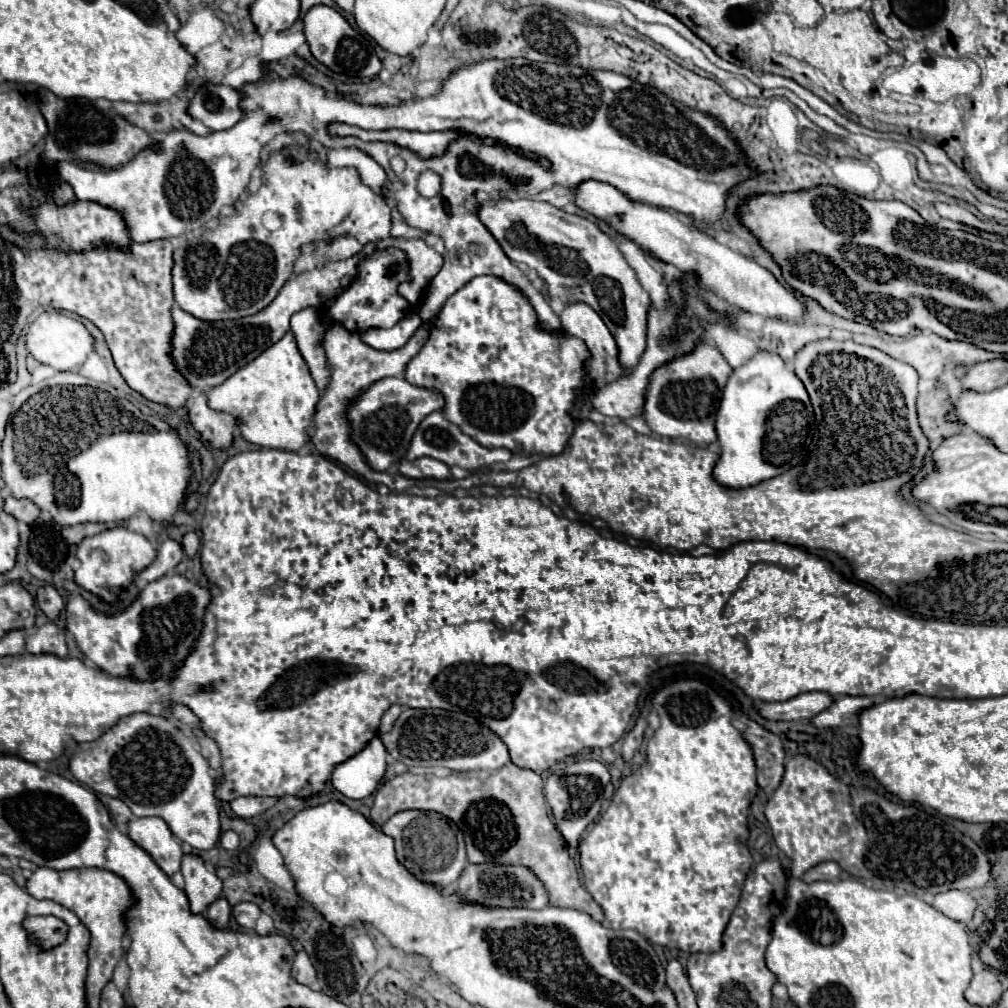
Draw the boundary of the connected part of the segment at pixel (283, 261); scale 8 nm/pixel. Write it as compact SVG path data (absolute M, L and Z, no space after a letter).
M290 144L262 162L262 176L264 184L250 194L234 214L222 216L220 224L212 230L188 236L180 248L174 250L174 300L184 312L198 320L236 320L264 310L292 276L292 264L300 256L302 244L340 234L352 234L362 244L390 236L392 210L388 200L384 194L376 194L362 184L356 168L330 168L328 160L322 160L316 150Z

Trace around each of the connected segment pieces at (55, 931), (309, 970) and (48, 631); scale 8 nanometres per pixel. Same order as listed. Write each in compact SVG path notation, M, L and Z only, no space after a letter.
M30 916L22 922L28 938L42 950L52 950L66 940L68 926L56 916Z
M298 952L294 956L294 962L292 962L292 978L300 984L312 984L316 980L316 974L314 974L314 966L310 962L310 958L306 958L306 952Z
M54 622L44 624L42 628L32 630L26 636L26 652L30 654L58 654L58 656L66 656L68 648L66 648L66 640L64 640L66 630Z

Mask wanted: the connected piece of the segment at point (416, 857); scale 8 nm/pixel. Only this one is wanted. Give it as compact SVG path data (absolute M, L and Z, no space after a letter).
M404 810L394 814L382 828L386 836L396 842L396 858L398 862L420 882L436 886L440 890L454 884L462 870L468 866L464 838L460 830L452 826L452 822L438 812L422 812L422 810Z

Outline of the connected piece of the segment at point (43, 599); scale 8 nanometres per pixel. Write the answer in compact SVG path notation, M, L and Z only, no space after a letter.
M40 586L36 592L36 602L50 620L56 620L64 610L64 600L54 586Z

